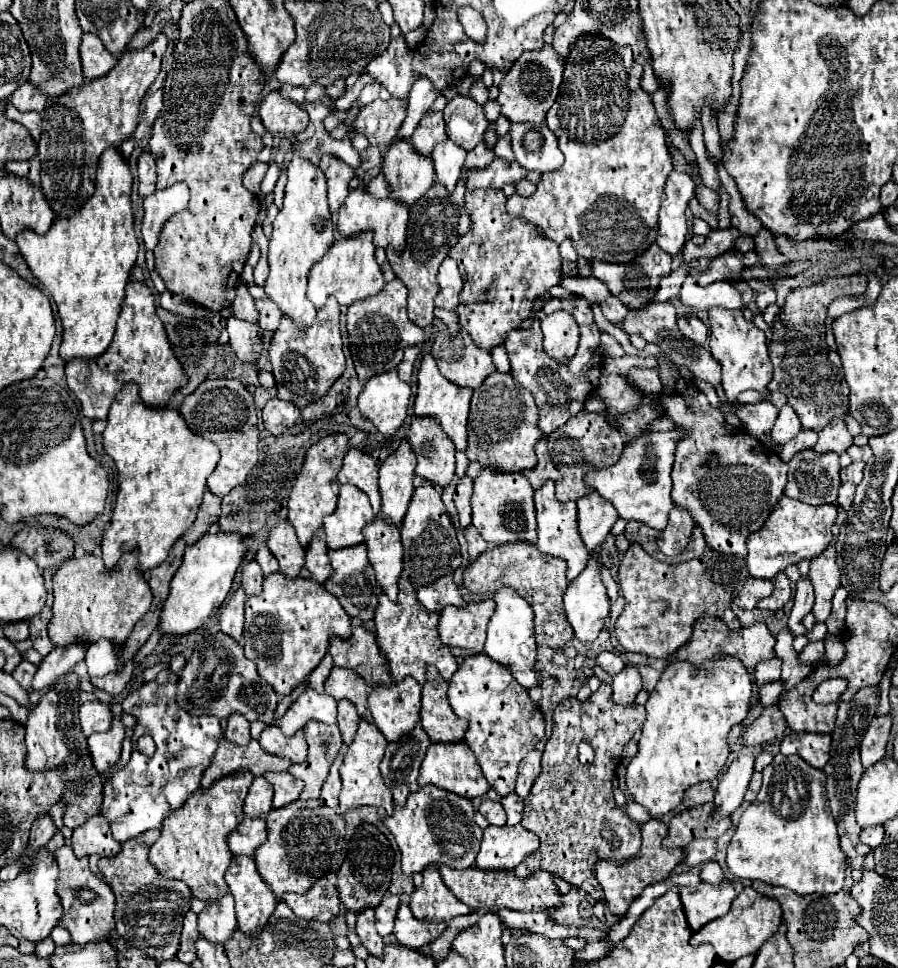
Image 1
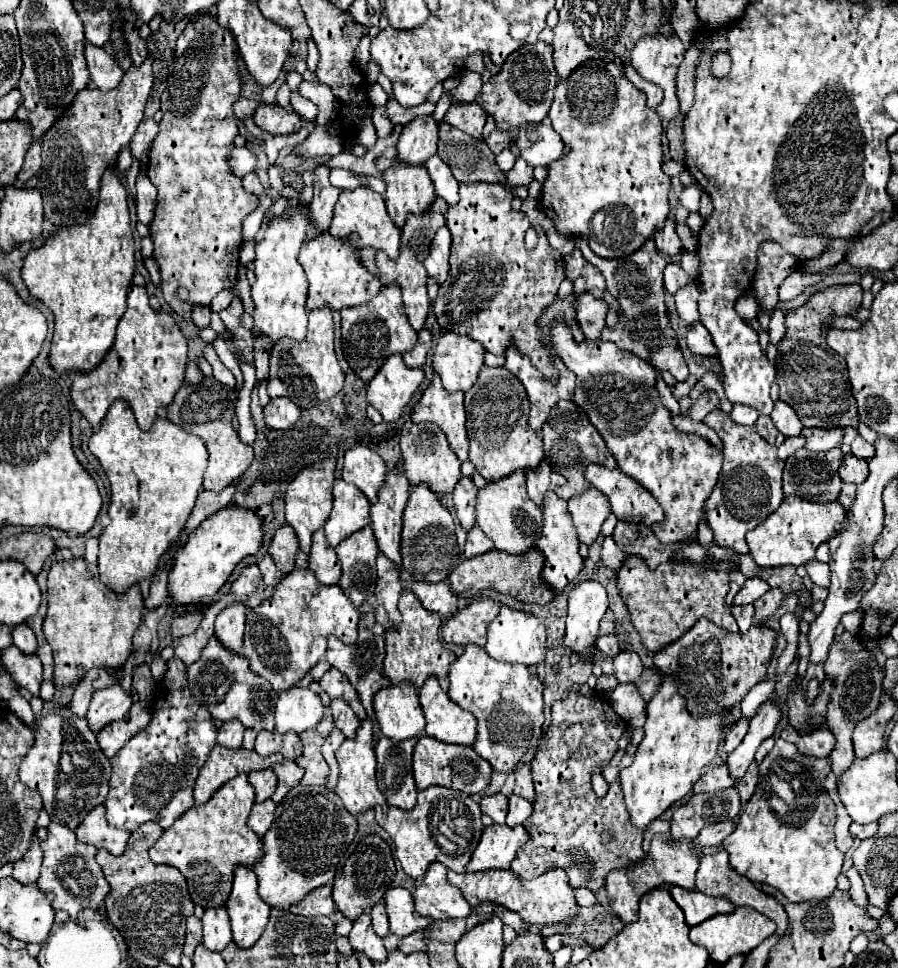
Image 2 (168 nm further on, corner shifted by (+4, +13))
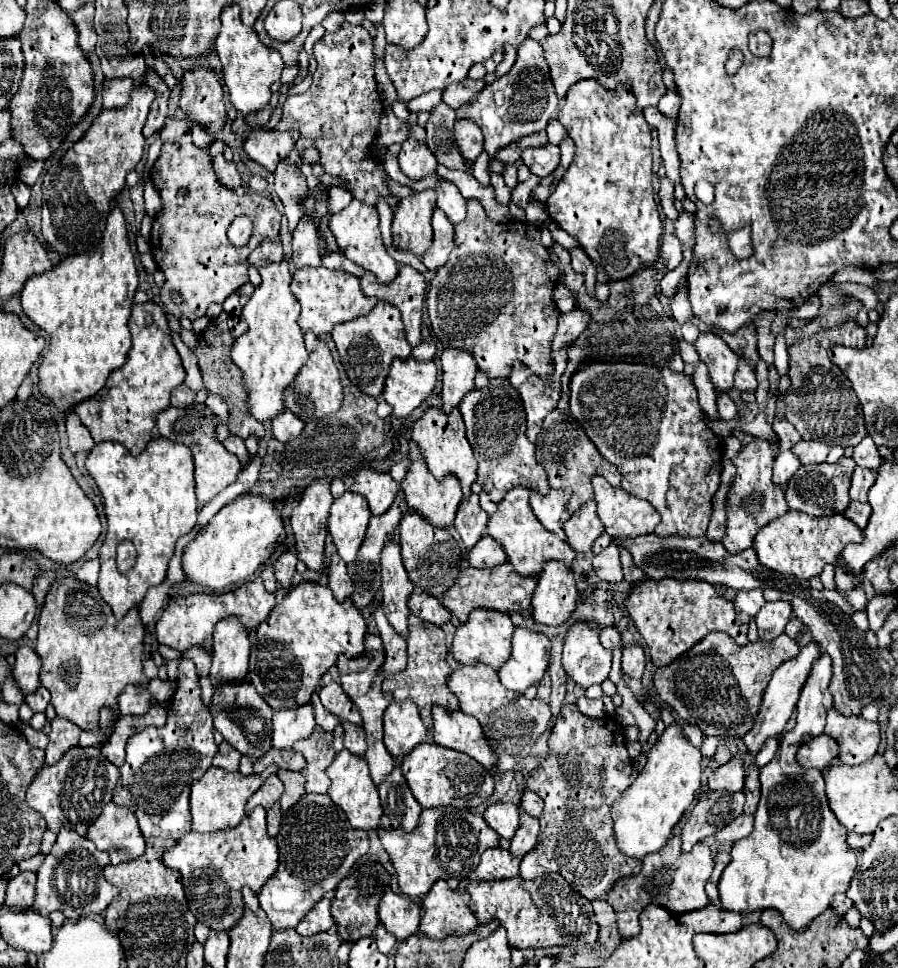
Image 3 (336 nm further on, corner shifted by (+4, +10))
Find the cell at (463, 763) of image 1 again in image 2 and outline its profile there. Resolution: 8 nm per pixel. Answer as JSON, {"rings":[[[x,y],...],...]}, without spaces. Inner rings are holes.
{"rings":[[[421,736],[413,750],[413,778],[417,790],[425,790],[429,786],[445,786],[459,792],[465,792],[469,796],[479,794],[489,786],[491,780],[491,766],[487,760],[483,760],[473,748],[469,746],[457,746],[457,744],[445,744],[429,736]]]}

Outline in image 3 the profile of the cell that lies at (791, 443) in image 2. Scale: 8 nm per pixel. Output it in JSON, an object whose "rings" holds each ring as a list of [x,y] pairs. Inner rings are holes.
{"rings":[[[781,451],[775,457],[775,465],[773,465],[773,483],[777,485],[785,485],[787,479],[791,479],[791,475],[799,469],[799,459],[797,455],[793,455],[791,451]]]}

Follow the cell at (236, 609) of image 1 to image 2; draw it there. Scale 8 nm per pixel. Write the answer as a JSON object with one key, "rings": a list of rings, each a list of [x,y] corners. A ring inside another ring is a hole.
{"rings":[[[235,602],[221,610],[221,614],[215,620],[215,638],[231,652],[239,652],[243,646],[245,610],[247,610],[245,604]]]}

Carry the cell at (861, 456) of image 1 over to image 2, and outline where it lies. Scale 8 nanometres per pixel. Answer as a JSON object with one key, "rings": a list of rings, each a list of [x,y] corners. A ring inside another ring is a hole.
{"rings":[[[857,436],[851,444],[851,452],[857,456],[857,458],[863,458],[863,460],[869,460],[875,456],[875,446],[865,442],[861,436]]]}

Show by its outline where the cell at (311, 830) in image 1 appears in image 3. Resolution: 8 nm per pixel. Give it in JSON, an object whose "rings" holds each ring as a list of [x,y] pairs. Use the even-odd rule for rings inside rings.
{"rings":[[[305,793],[283,813],[275,841],[279,847],[279,867],[259,891],[259,905],[267,913],[273,929],[297,927],[301,917],[305,917],[319,899],[333,891],[337,883],[347,877],[353,863],[369,849],[367,833],[353,829],[345,811],[333,805],[329,795],[317,793]]]}

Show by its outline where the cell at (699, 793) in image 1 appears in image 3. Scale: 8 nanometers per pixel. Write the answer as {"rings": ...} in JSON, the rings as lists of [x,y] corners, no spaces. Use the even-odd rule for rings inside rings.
{"rings":[[[733,757],[729,763],[717,767],[709,779],[707,785],[711,791],[717,789],[727,789],[727,791],[741,791],[743,789],[743,781],[745,781],[745,769],[743,769],[743,761]]]}

